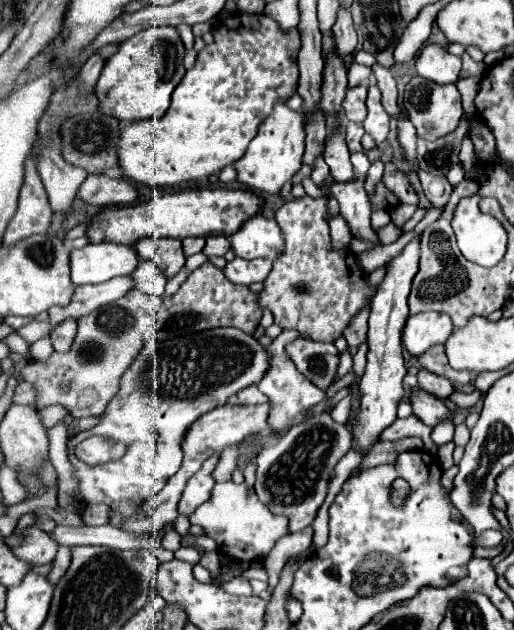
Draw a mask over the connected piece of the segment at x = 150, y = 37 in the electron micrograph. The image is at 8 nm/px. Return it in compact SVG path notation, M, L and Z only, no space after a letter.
M156 26L134 34L122 42L120 50L104 64L94 90L98 98L98 112L114 116L120 122L138 122L164 116L170 108L170 96L186 72L182 58L184 46L176 34L176 28Z

